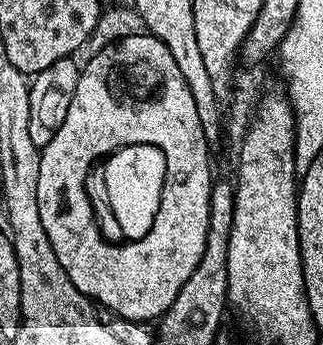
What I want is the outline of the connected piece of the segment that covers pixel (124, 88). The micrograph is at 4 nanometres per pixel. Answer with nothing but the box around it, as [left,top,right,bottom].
[38,33,215,323]

